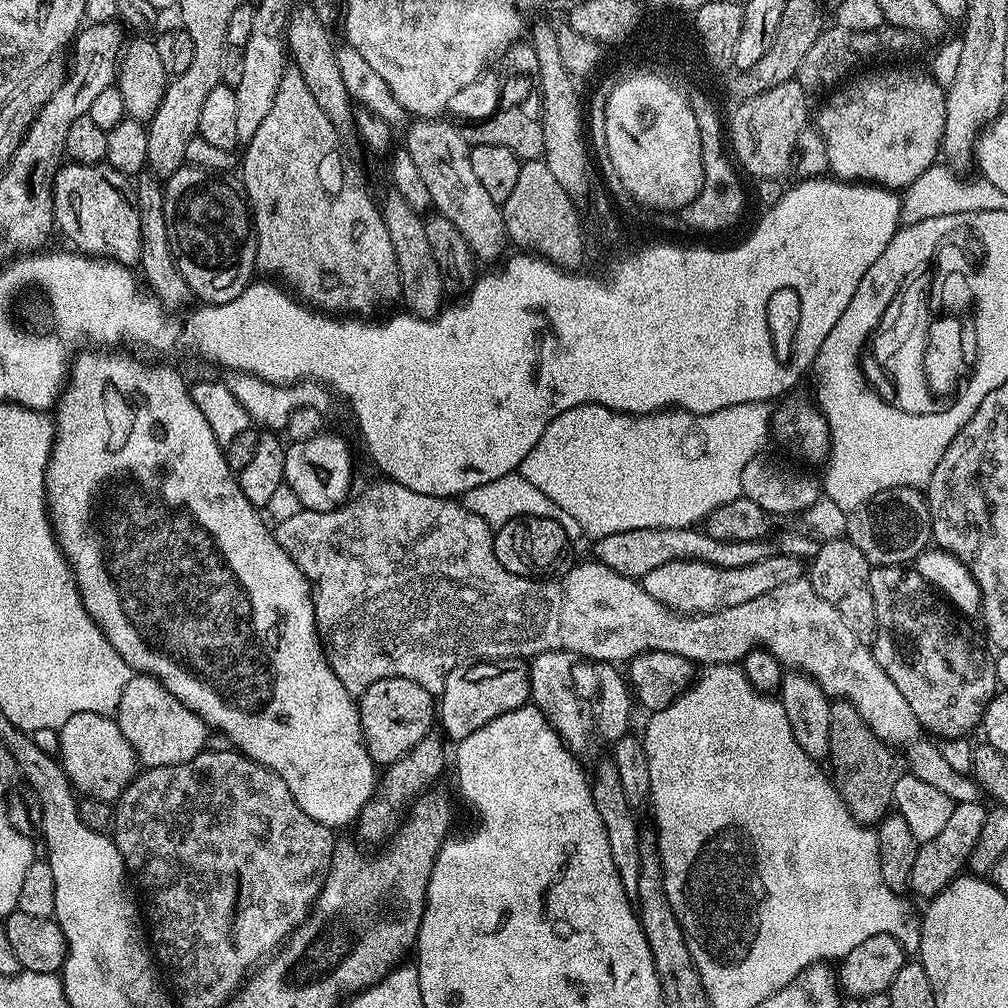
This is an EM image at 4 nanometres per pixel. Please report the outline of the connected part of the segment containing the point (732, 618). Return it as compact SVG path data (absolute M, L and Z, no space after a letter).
M380 478L377 484L370 485L361 496L355 496L353 495L347 502L331 508L328 512L302 510L298 514L294 514L294 518L279 521L274 528L274 535L282 546L282 550L286 550L286 554L298 565L312 586L316 631L320 633L320 642L324 646L325 657L328 665L334 670L334 674L338 674L338 682L342 682L342 686L346 686L346 690L352 693L353 697L359 698L374 682L395 676L410 678L410 682L418 682L418 686L422 686L427 692L438 694L444 689L444 683L450 670L478 660L496 660L499 656L531 658L543 652L573 652L579 656L585 656L587 660L603 660L605 662L624 660L623 662L628 662L633 656L643 652L669 652L670 654L682 654L682 658L692 661L693 665L707 666L709 664L734 664L743 661L744 656L750 654L750 650L766 648L780 659L781 664L789 669L799 670L814 682L818 682L818 686L822 686L822 690L828 697L850 702L850 706L854 706L854 710L858 710L860 717L887 744L893 746L901 744L902 747L908 748L906 764L907 767L908 764L912 767L909 768L911 775L922 778L922 782L928 783L929 786L935 786L937 790L942 790L942 794L946 794L952 800L953 805L977 802L981 799L980 785L971 775L958 774L958 770L954 770L950 766L950 762L946 762L939 743L931 744L928 740L920 740L922 725L918 722L914 710L910 710L910 702L906 702L906 698L902 698L902 694L898 691L898 686L894 686L894 682L890 682L890 674L886 674L886 670L882 670L882 666L878 666L871 647L859 640L858 634L847 624L846 618L830 602L826 602L825 598L818 594L818 591L814 590L814 586L811 585L808 578L791 580L758 598L750 598L750 602L742 602L738 606L730 606L717 612L685 614L676 612L673 608L667 608L662 602L650 598L650 594L646 594L643 583L630 577L624 577L599 562L580 565L577 563L575 566L569 567L567 572L555 578L533 578L510 574L510 570L506 570L506 566L502 566L502 562L498 562L498 558L494 554L492 525L486 523L478 514L471 512L459 499L417 494L415 490L406 490L406 486L387 478Z

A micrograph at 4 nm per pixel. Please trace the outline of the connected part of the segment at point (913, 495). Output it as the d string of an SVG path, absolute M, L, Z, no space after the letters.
M919 488L882 490L862 506L847 513L846 537L862 550L872 566L904 566L915 561L933 543L932 515L927 495Z

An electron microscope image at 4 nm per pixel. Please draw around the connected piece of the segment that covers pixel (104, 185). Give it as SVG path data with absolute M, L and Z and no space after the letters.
M106 162L98 164L61 163L52 183L52 214L57 229L64 231L73 249L86 256L139 265L142 230L134 184Z

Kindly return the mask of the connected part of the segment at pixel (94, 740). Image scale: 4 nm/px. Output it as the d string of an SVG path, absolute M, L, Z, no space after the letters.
M93 712L76 714L74 718L66 718L66 722L58 730L58 736L59 762L64 767L73 789L85 797L115 802L138 774L138 759L134 746L126 742L126 734L122 734L112 716Z

